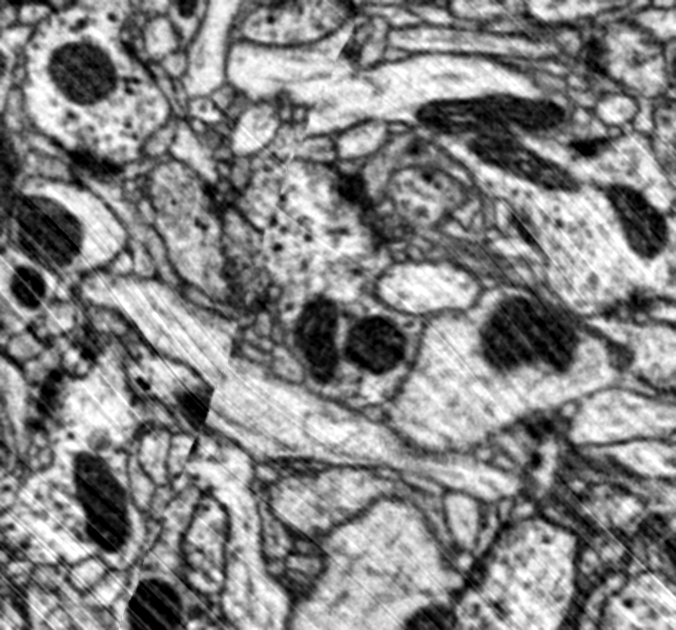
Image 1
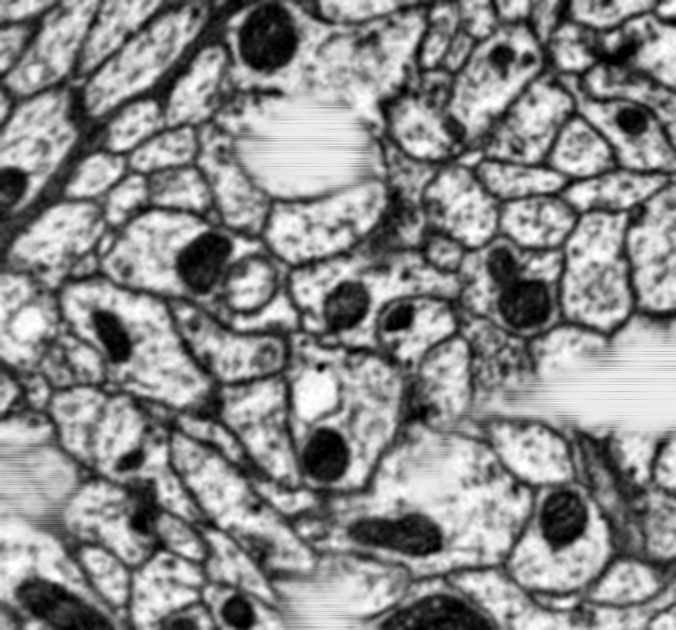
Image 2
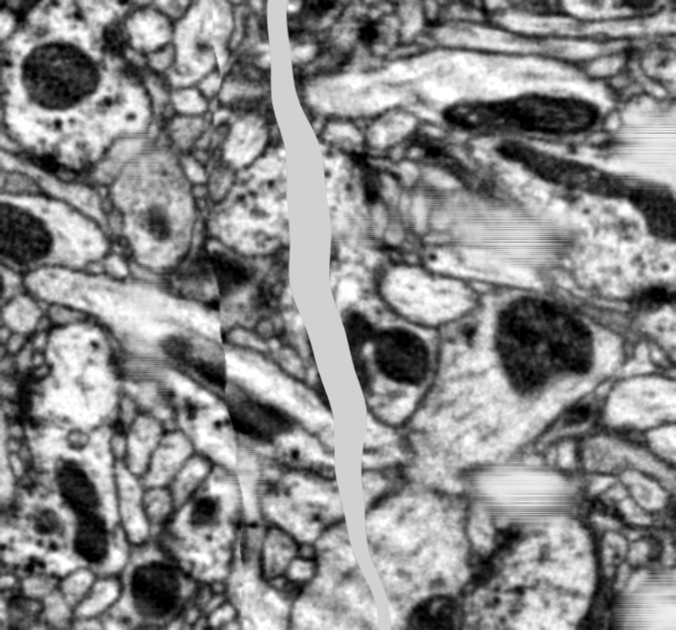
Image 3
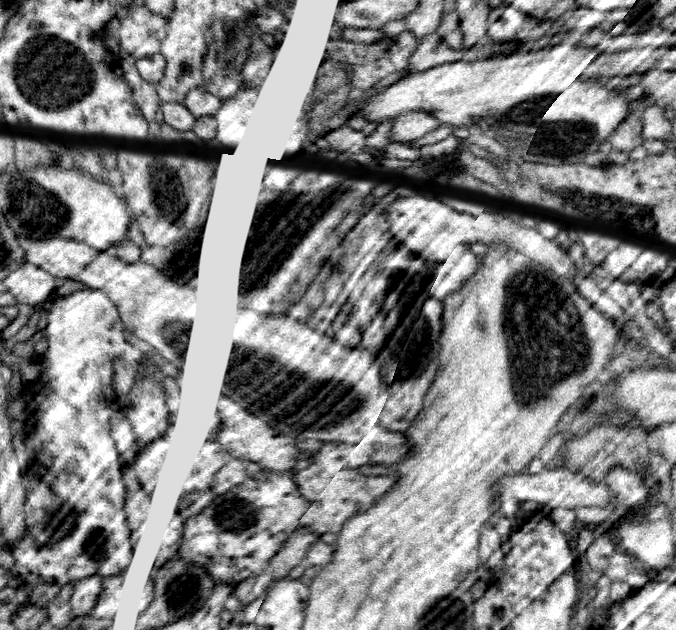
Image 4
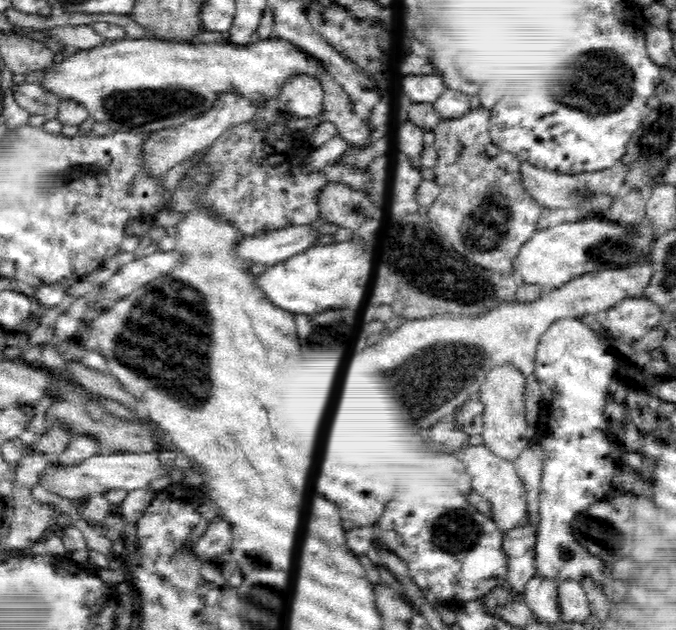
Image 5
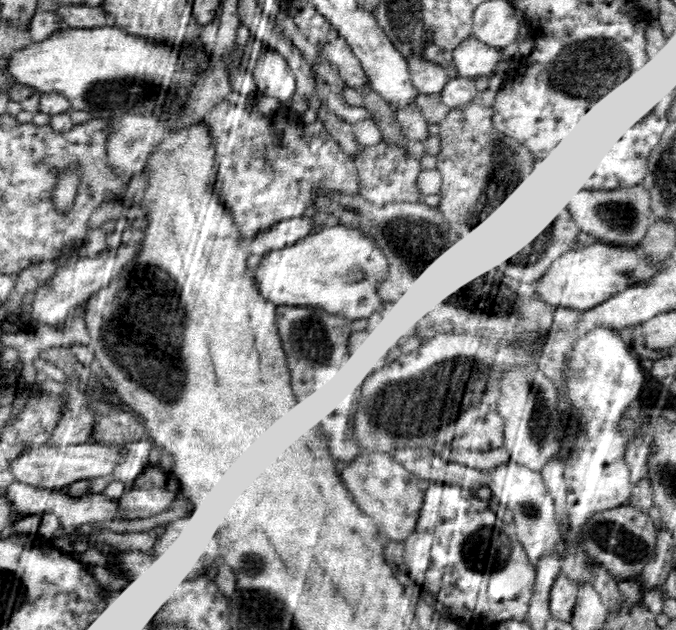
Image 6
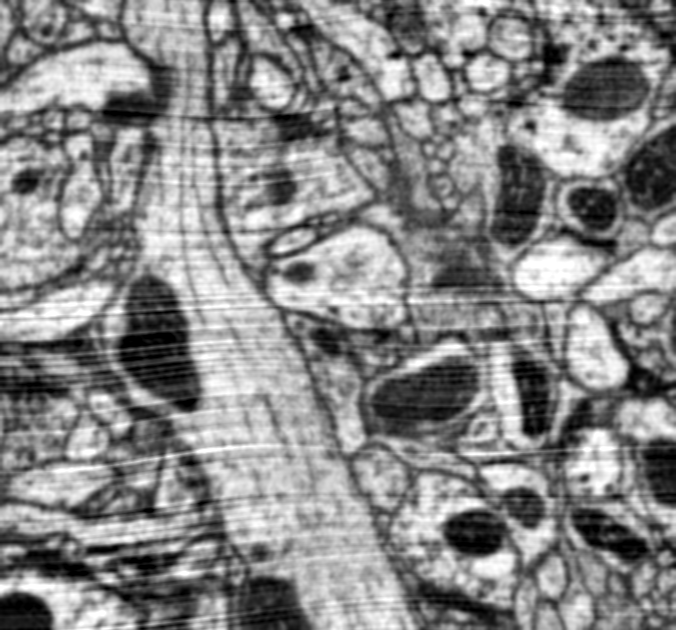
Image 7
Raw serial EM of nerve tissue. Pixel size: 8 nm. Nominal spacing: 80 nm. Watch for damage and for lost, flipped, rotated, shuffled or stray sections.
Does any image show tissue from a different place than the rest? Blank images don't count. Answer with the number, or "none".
2

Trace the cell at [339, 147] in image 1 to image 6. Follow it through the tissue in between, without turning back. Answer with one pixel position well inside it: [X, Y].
[273, 77]

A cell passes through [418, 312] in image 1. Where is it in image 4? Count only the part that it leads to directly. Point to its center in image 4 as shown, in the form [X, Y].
[433, 230]

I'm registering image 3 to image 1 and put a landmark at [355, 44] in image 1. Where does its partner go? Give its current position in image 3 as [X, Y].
[383, 36]

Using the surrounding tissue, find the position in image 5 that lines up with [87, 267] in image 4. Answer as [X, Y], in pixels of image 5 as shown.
[570, 302]

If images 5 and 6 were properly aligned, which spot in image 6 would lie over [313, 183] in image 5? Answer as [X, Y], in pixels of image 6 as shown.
[293, 176]

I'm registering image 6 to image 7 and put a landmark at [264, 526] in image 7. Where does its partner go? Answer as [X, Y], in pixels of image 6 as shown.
[258, 539]

